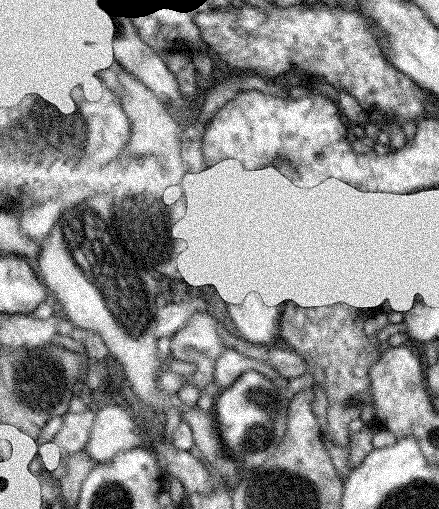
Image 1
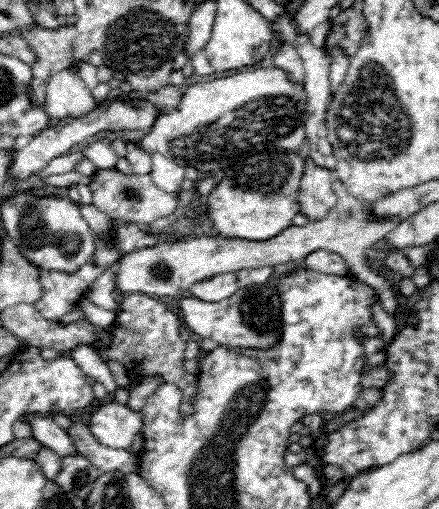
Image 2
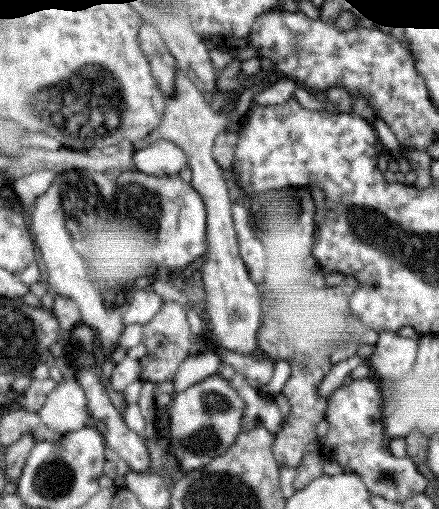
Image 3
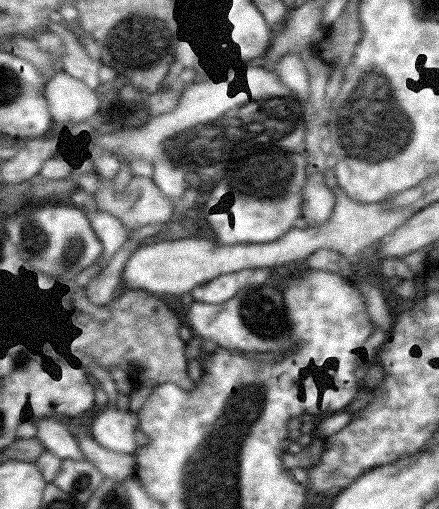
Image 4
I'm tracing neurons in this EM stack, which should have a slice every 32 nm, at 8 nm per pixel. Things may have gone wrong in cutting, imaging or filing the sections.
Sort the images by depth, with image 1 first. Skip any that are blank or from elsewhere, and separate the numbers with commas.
1, 4, 3, 2

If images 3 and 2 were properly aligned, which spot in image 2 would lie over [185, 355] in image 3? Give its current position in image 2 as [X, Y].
[120, 218]

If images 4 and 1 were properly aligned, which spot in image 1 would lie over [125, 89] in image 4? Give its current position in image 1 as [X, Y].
[88, 384]

